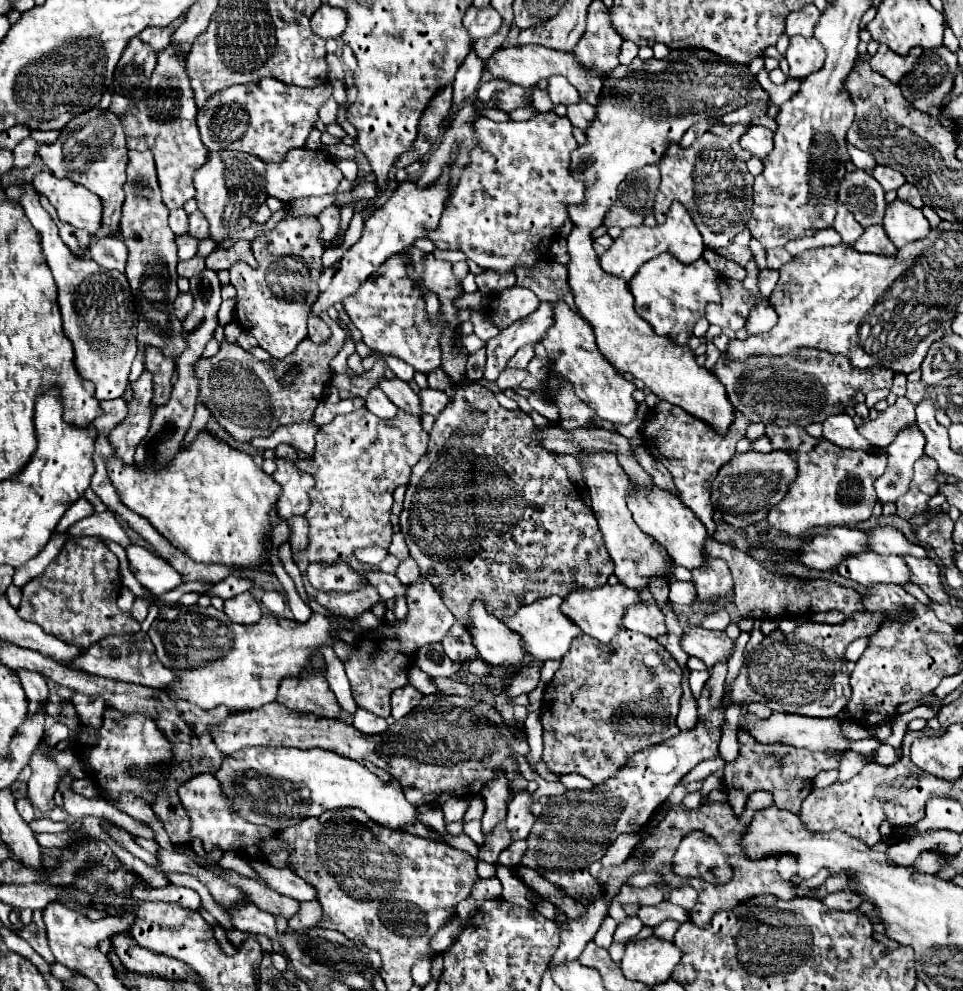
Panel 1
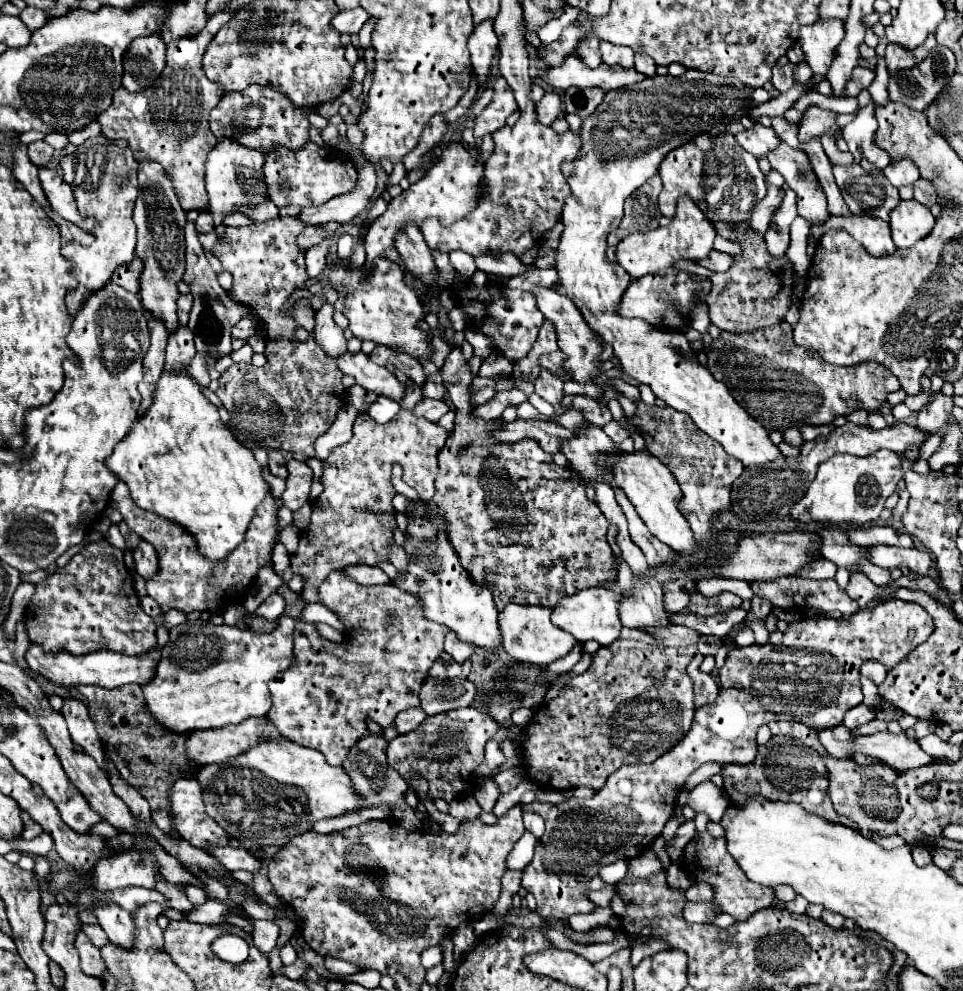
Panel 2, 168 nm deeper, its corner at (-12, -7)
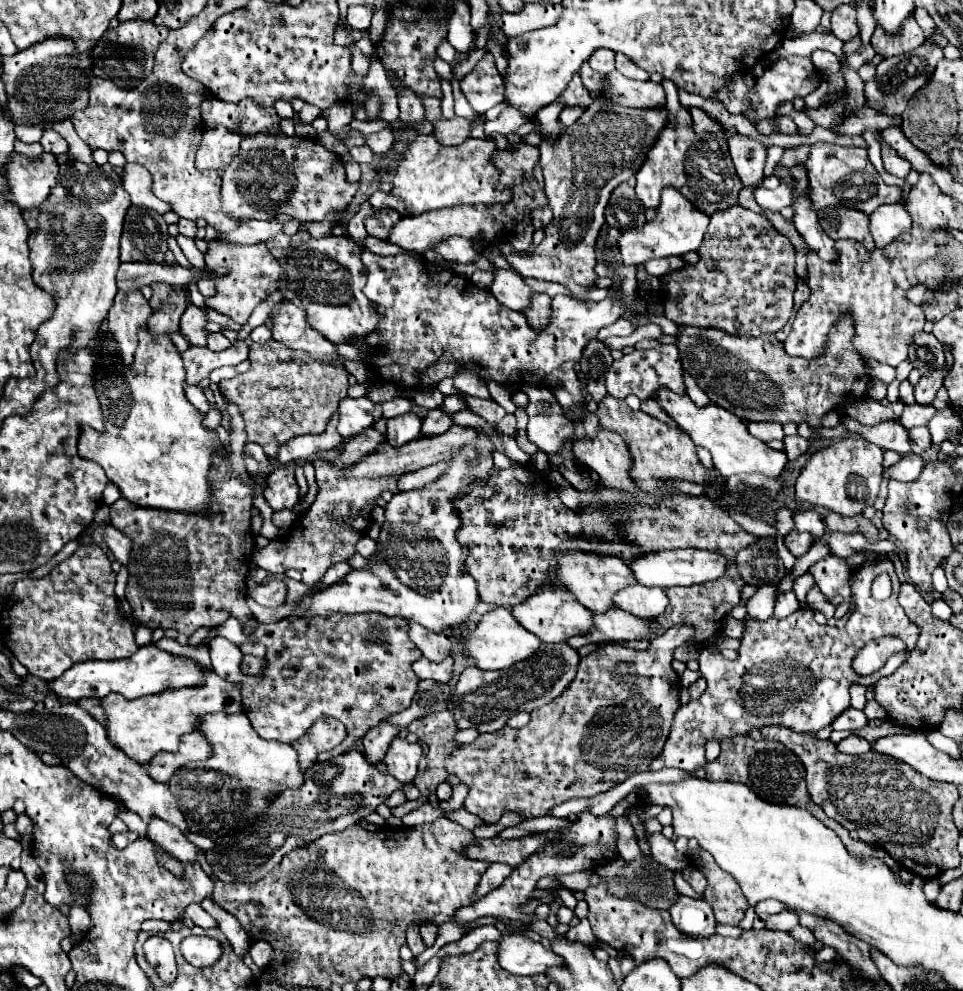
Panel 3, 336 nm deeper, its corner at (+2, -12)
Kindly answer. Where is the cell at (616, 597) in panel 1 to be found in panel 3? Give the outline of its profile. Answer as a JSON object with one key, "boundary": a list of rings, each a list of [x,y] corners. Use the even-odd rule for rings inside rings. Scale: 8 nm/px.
{"boundary":[[[540,590],[536,596],[530,596],[524,604],[512,608],[514,616],[524,624],[526,630],[536,634],[542,642],[566,642],[572,636],[586,636],[594,626],[594,614],[584,608],[572,592],[566,590]]]}

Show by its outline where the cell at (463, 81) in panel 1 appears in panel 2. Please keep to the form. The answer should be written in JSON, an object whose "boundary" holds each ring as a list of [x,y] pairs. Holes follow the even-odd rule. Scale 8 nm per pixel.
{"boundary":[[[480,23],[478,27],[474,27],[474,35],[470,35],[468,39],[468,49],[470,49],[472,65],[476,69],[478,83],[482,85],[488,79],[492,59],[498,51],[498,37],[494,35],[494,25]]]}

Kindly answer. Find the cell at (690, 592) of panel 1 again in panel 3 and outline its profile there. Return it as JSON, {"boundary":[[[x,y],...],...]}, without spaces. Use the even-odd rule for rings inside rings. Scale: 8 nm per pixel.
{"boundary":[[[636,584],[616,594],[616,606],[634,616],[654,622],[668,606],[668,596],[662,588],[648,588],[648,586]]]}

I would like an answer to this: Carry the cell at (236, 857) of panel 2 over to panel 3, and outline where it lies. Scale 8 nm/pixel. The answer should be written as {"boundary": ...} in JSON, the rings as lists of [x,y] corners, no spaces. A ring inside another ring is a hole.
{"boundary":[[[154,820],[152,824],[148,824],[148,838],[186,864],[194,864],[200,856],[206,854],[202,848],[192,844],[180,828],[164,824],[162,820]]]}

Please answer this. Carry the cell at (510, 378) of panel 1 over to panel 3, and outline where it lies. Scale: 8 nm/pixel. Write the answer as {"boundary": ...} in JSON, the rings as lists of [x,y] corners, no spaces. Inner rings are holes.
{"boundary":[[[464,392],[446,396],[440,408],[446,410],[446,412],[450,412],[450,414],[456,414],[456,412],[460,412],[460,410],[468,410],[468,400],[466,400],[466,398],[468,398],[468,396],[466,396]]]}

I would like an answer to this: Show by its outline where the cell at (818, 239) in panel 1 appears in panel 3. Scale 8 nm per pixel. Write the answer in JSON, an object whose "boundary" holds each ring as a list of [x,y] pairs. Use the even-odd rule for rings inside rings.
{"boundary":[[[822,208],[818,210],[820,226],[832,240],[852,238],[860,242],[866,250],[874,250],[876,244],[870,234],[870,218],[864,212],[856,212],[850,208]]]}

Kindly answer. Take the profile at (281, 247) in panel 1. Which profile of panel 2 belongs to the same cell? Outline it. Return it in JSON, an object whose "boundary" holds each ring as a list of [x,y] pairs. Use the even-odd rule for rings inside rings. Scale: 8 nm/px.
{"boundary":[[[278,217],[266,223],[226,227],[226,233],[212,247],[214,257],[218,257],[224,271],[228,271],[234,279],[232,289],[228,289],[226,293],[236,303],[248,303],[248,307],[260,315],[260,321],[268,329],[268,337],[272,339],[280,335],[292,339],[292,333],[298,327],[292,319],[292,311],[280,315],[278,307],[300,285],[298,279],[308,279],[304,253],[296,247],[296,235],[300,235],[302,229],[304,225],[296,217]]]}

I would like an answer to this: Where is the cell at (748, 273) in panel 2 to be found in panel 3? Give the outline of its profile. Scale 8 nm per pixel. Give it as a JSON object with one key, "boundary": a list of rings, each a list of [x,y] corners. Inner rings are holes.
{"boundary":[[[742,206],[728,208],[724,212],[714,212],[698,254],[700,254],[698,264],[686,266],[684,270],[666,276],[664,316],[668,320],[682,326],[718,328],[738,336],[774,334],[788,322],[792,314],[792,294],[796,288],[794,246],[762,214],[756,214]],[[720,260],[730,262],[722,266],[718,264]]]}

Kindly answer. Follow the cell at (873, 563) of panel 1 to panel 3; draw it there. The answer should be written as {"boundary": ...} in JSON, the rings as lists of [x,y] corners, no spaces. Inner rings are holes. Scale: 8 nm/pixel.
{"boundary":[[[790,532],[788,536],[784,536],[784,544],[788,546],[788,550],[794,554],[794,556],[802,556],[810,550],[812,546],[812,536],[808,532]]]}

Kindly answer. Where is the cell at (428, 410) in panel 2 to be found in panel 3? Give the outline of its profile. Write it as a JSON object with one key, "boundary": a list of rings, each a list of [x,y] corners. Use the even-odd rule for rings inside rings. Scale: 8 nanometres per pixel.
{"boundary":[[[414,412],[390,418],[386,424],[386,436],[388,436],[388,444],[392,446],[402,446],[414,438],[420,436],[422,430],[422,418]]]}

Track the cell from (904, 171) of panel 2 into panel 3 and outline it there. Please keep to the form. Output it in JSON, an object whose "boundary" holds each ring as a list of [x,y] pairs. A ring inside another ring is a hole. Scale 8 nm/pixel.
{"boundary":[[[882,144],[882,162],[886,172],[896,178],[906,178],[910,172],[910,164],[904,158],[896,156],[896,152],[892,152],[892,148],[888,148],[886,144]]]}

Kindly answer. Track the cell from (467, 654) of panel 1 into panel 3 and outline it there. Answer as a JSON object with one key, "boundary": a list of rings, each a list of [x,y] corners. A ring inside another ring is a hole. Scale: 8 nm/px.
{"boundary":[[[410,624],[410,636],[428,660],[442,662],[450,656],[450,632],[428,632],[428,628],[420,628],[420,624]]]}

